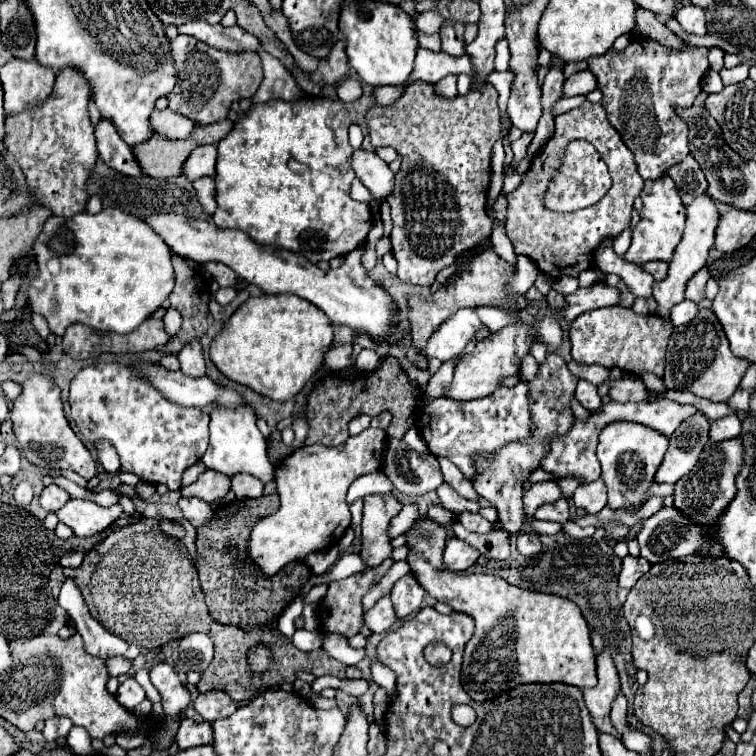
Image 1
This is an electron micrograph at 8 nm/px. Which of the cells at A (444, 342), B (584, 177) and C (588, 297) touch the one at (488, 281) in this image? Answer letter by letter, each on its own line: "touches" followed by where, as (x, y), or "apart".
A: touches (444, 321)
B: apart
C: apart

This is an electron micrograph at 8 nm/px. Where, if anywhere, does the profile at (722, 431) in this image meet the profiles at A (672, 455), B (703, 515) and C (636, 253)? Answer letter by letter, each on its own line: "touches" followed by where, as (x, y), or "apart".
A: touches (708, 431)
B: touches (724, 440)
C: apart

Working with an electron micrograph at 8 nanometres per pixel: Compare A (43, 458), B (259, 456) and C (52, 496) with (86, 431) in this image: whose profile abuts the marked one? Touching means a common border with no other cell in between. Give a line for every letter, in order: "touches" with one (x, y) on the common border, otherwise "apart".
A: touches (80, 436)
B: touches (209, 434)
C: apart

